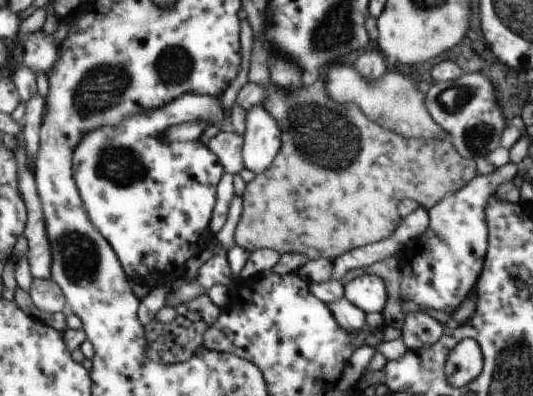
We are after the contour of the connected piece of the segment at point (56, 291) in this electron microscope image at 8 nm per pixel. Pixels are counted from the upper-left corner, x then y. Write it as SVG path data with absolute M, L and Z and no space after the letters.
M36 277L33 288L29 291L34 304L45 312L68 312L69 300L67 294L59 282Z

